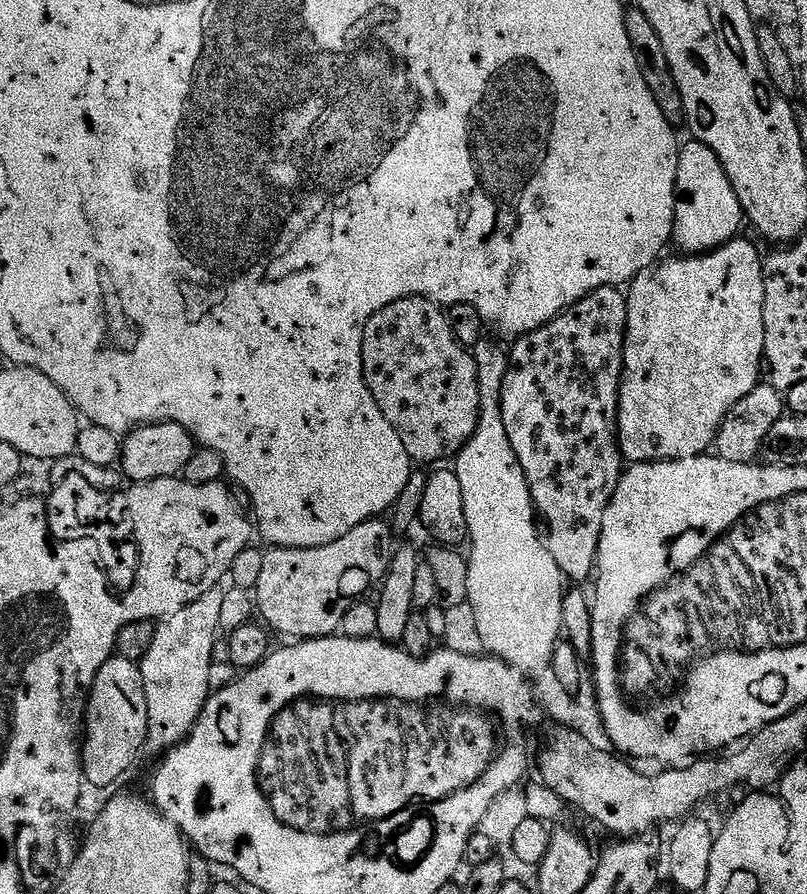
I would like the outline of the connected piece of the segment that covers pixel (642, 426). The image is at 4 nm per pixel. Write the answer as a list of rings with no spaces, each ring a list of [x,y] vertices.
[[[737,238],[723,247],[717,248],[715,252],[706,252],[703,254],[680,254],[677,255],[677,260],[661,259],[655,266],[642,270],[632,281],[630,287],[627,289],[626,295],[628,297],[628,321],[626,322],[626,334],[624,339],[626,341],[626,359],[624,362],[624,378],[620,382],[620,410],[618,413],[618,439],[620,442],[620,455],[629,465],[634,464],[654,464],[661,460],[685,460],[686,458],[694,458],[695,456],[705,455],[715,445],[716,434],[720,430],[720,423],[728,417],[728,412],[734,406],[738,406],[740,402],[748,394],[750,394],[761,383],[760,368],[762,372],[762,365],[765,363],[764,358],[764,303],[766,302],[766,286],[764,285],[764,262],[765,257],[760,256],[760,252],[745,238]]]

